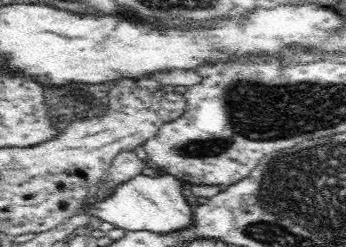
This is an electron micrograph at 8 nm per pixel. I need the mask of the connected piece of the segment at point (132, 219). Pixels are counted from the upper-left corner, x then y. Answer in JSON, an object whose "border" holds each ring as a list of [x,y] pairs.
{"border":[[[161,171],[155,176],[140,174],[127,183],[117,185],[116,190],[106,200],[91,206],[91,212],[102,221],[108,221],[116,227],[128,230],[132,228],[170,230],[190,220],[191,209],[181,194],[182,185],[183,182],[176,177]]]}

